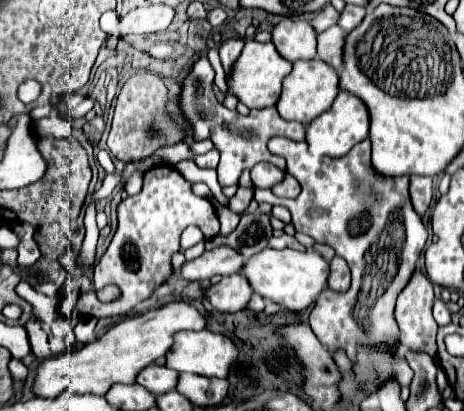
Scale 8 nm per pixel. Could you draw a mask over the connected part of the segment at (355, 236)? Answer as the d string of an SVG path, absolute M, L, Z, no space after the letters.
M273 137L267 145L273 155L281 155L287 161L287 171L299 181L301 193L297 199L281 199L271 193L271 189L255 189L257 203L271 203L283 205L293 215L295 231L303 231L317 243L327 243L335 249L339 257L343 257L351 269L353 283L345 293L325 291L317 297L311 313L309 325L313 325L313 333L331 353L333 349L345 349L347 357L353 359L357 353L357 343L365 345L389 345L399 347L397 341L397 323L393 317L395 299L407 285L411 273L417 267L419 253L427 243L427 227L423 225L421 217L415 213L411 199L409 199L409 177L383 177L373 171L371 167L371 141L365 139L357 143L347 155L343 157L315 157L307 153L305 143L297 143L285 137Z

